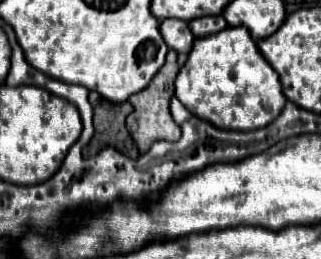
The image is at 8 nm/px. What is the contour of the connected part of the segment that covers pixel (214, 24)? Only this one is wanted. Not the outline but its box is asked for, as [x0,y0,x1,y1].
[189,16,227,36]

